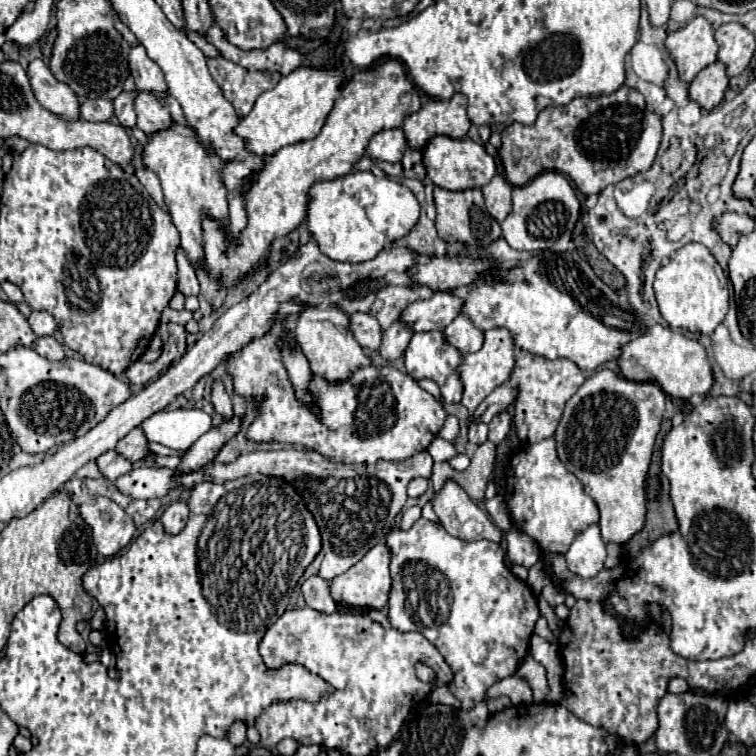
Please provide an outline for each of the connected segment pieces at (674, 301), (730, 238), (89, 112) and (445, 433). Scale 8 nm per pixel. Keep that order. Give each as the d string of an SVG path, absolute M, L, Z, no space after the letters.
M696 242L676 250L670 262L656 272L654 292L662 318L674 328L710 336L728 312L728 278L710 250Z
M720 216L718 228L720 234L724 234L722 240L734 246L740 240L740 236L750 234L754 230L754 222L748 216Z
M86 100L80 106L80 116L88 122L110 122L114 116L114 104L110 100Z
M448 414L448 416L446 416L446 422L444 422L444 426L442 426L442 430L438 432L438 436L454 444L454 442L456 442L456 438L458 438L458 434L460 434L458 418L456 418L454 414Z

